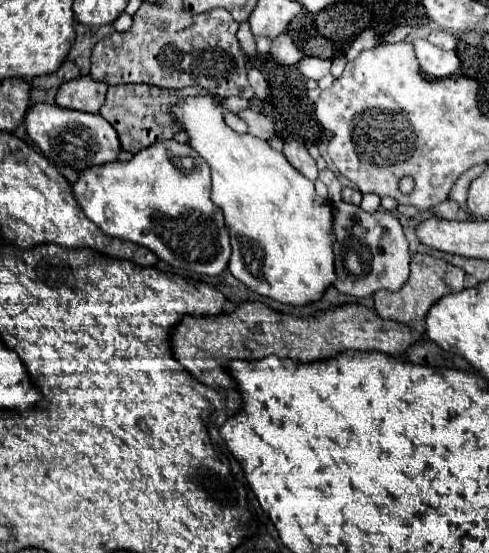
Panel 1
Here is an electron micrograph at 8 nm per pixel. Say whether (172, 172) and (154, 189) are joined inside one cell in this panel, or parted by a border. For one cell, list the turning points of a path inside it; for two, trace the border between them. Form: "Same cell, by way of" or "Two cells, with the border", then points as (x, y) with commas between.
Same cell, by way of (166, 185)

